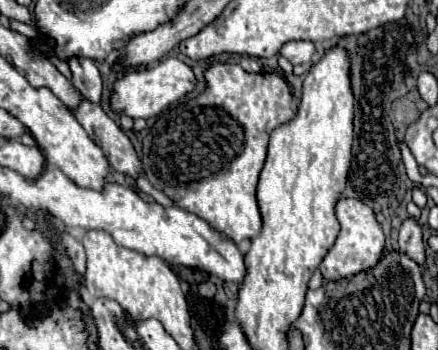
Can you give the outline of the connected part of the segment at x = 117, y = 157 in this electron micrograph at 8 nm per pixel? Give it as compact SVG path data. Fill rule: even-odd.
M81 97L79 105L73 109L75 119L87 131L91 141L101 147L109 165L125 175L137 177L141 173L141 163L135 155L135 149L129 137L107 117L107 113L89 99Z

